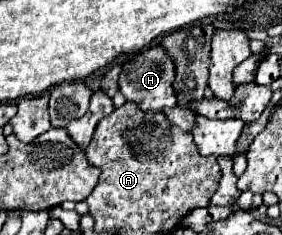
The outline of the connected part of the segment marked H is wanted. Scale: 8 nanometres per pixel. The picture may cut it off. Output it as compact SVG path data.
M159 45L147 47L143 53L137 53L133 59L123 63L123 71L119 75L119 91L141 111L163 111L165 107L175 107L175 93L171 91L173 73L175 71L171 61L167 55L163 55L163 51L159 51Z

